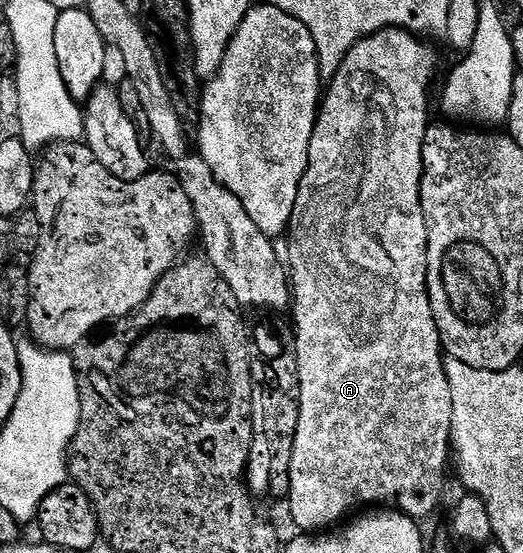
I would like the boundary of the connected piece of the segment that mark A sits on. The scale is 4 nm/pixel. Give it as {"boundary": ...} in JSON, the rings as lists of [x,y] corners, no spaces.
{"boundary":[[[383,29],[383,30],[382,30],[382,31],[378,31],[378,32],[377,32],[377,33],[375,33],[375,34],[374,34],[374,35],[370,35],[370,36],[369,36],[369,37],[363,37],[363,39],[361,39],[361,40],[360,40],[360,41],[359,41],[359,42],[358,42],[358,44],[357,44],[357,45],[356,45],[356,46],[355,46],[355,47],[354,47],[354,48],[352,48],[352,49],[351,49],[351,51],[349,51],[349,52],[348,52],[348,54],[347,54],[347,55],[346,55],[346,56],[344,56],[344,58],[343,58],[343,59],[341,59],[341,61],[340,61],[340,66],[339,66],[339,67],[338,67],[338,71],[337,71],[337,72],[336,72],[336,73],[335,73],[335,74],[334,74],[334,76],[332,76],[332,78],[331,78],[331,79],[330,79],[330,80],[329,80],[329,81],[328,81],[328,82],[327,82],[327,85],[326,85],[326,92],[325,92],[325,93],[324,93],[324,94],[323,94],[323,97],[322,97],[322,100],[321,100],[321,102],[320,102],[320,112],[319,112],[319,113],[317,113],[317,115],[316,115],[316,126],[315,126],[315,127],[314,127],[314,135],[313,135],[313,136],[312,136],[312,138],[311,138],[311,139],[310,139],[310,151],[309,151],[309,152],[308,152],[308,166],[307,166],[307,167],[306,167],[306,171],[305,171],[305,172],[304,172],[304,174],[303,174],[303,175],[302,175],[302,183],[301,183],[301,184],[300,184],[300,186],[299,186],[299,187],[298,187],[298,203],[294,203],[294,215],[293,215],[293,216],[292,216],[292,218],[291,218],[291,219],[290,219],[290,223],[289,223],[289,224],[288,224],[288,228],[287,228],[287,230],[286,230],[286,238],[287,238],[287,237],[288,237],[288,257],[287,257],[287,253],[286,253],[286,269],[287,269],[287,272],[288,272],[288,273],[289,273],[289,274],[290,274],[290,301],[291,301],[291,304],[292,304],[292,305],[293,305],[293,306],[294,306],[294,308],[293,308],[293,309],[292,309],[292,310],[291,310],[291,313],[292,313],[292,312],[293,312],[293,313],[292,313],[292,317],[293,317],[293,319],[294,319],[294,320],[296,320],[296,345],[295,345],[295,341],[294,341],[294,352],[295,352],[295,354],[296,354],[296,362],[297,362],[297,363],[298,363],[298,375],[299,375],[299,376],[300,376],[300,414],[299,414],[299,415],[298,415],[298,427],[297,427],[297,428],[296,428],[296,434],[295,434],[295,435],[294,435],[294,451],[293,451],[293,452],[292,452],[292,462],[291,462],[291,463],[290,463],[290,487],[289,487],[289,488],[288,488],[288,496],[287,496],[287,498],[286,498],[286,504],[288,504],[288,509],[289,509],[289,511],[290,511],[290,512],[292,512],[292,521],[293,521],[293,523],[294,523],[294,524],[296,524],[296,525],[297,525],[297,527],[298,527],[298,528],[300,528],[300,529],[297,529],[297,530],[300,530],[300,531],[324,531],[324,530],[327,530],[327,529],[328,529],[328,528],[329,528],[329,527],[332,527],[332,526],[335,526],[335,525],[336,525],[336,524],[337,524],[337,523],[340,523],[340,522],[343,522],[343,521],[344,521],[344,520],[345,520],[345,518],[347,518],[347,517],[348,517],[348,516],[349,516],[349,514],[348,514],[348,515],[347,515],[347,513],[348,513],[348,512],[350,512],[350,511],[351,511],[351,509],[356,509],[356,508],[358,508],[358,507],[359,507],[359,505],[368,505],[368,506],[364,506],[364,507],[380,507],[380,506],[383,506],[383,505],[384,505],[384,504],[385,504],[385,503],[390,503],[390,505],[391,505],[391,508],[393,508],[393,509],[398,509],[398,510],[400,510],[400,512],[401,512],[401,513],[405,513],[405,515],[406,515],[406,516],[408,516],[408,517],[415,517],[415,518],[417,518],[417,519],[423,519],[423,517],[428,517],[428,516],[430,516],[430,515],[431,515],[431,513],[432,513],[432,512],[434,512],[434,511],[435,511],[435,509],[436,509],[436,508],[438,508],[438,507],[439,507],[439,505],[440,505],[440,496],[442,496],[442,495],[443,495],[443,493],[444,493],[444,472],[446,472],[446,471],[447,471],[447,469],[448,469],[448,472],[449,472],[449,469],[450,469],[450,446],[451,446],[451,443],[452,443],[452,400],[451,400],[451,399],[450,399],[450,379],[446,379],[446,371],[445,371],[445,370],[444,370],[444,362],[445,362],[445,360],[446,360],[446,354],[445,354],[445,352],[444,352],[444,346],[443,346],[443,345],[441,345],[441,344],[440,344],[440,332],[439,332],[439,331],[438,331],[438,323],[437,323],[437,322],[436,322],[436,320],[435,320],[435,319],[434,319],[434,311],[433,311],[433,310],[432,310],[432,308],[431,308],[431,307],[430,307],[430,295],[429,295],[429,294],[428,294],[428,228],[427,228],[427,227],[426,227],[426,215],[425,215],[425,214],[424,214],[424,212],[423,212],[423,211],[422,211],[422,199],[421,199],[421,198],[420,198],[420,184],[421,184],[421,183],[422,183],[422,175],[423,175],[423,174],[424,174],[424,140],[425,140],[425,139],[426,139],[426,135],[427,135],[427,134],[428,134],[428,126],[429,126],[429,124],[430,124],[430,118],[428,118],[428,88],[430,88],[430,87],[431,87],[431,85],[432,85],[432,76],[434,76],[434,75],[435,75],[435,73],[436,73],[436,53],[435,53],[435,51],[434,51],[434,50],[432,50],[432,49],[431,49],[431,47],[430,47],[430,46],[428,46],[428,45],[427,45],[427,43],[426,43],[426,42],[424,42],[424,41],[427,41],[427,40],[424,40],[424,39],[421,39],[421,38],[420,38],[420,37],[419,37],[419,36],[417,36],[417,34],[415,34],[415,33],[409,33],[409,32],[408,32],[408,30],[406,30],[406,29]]]}

